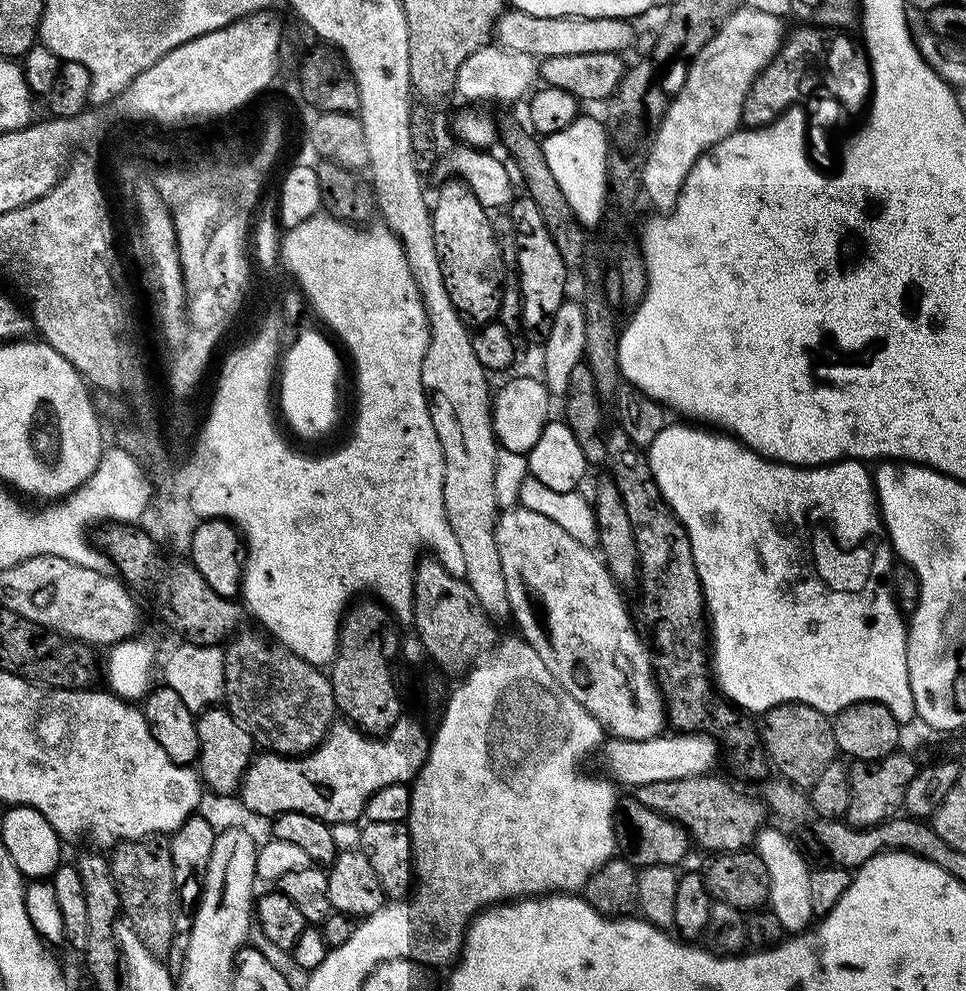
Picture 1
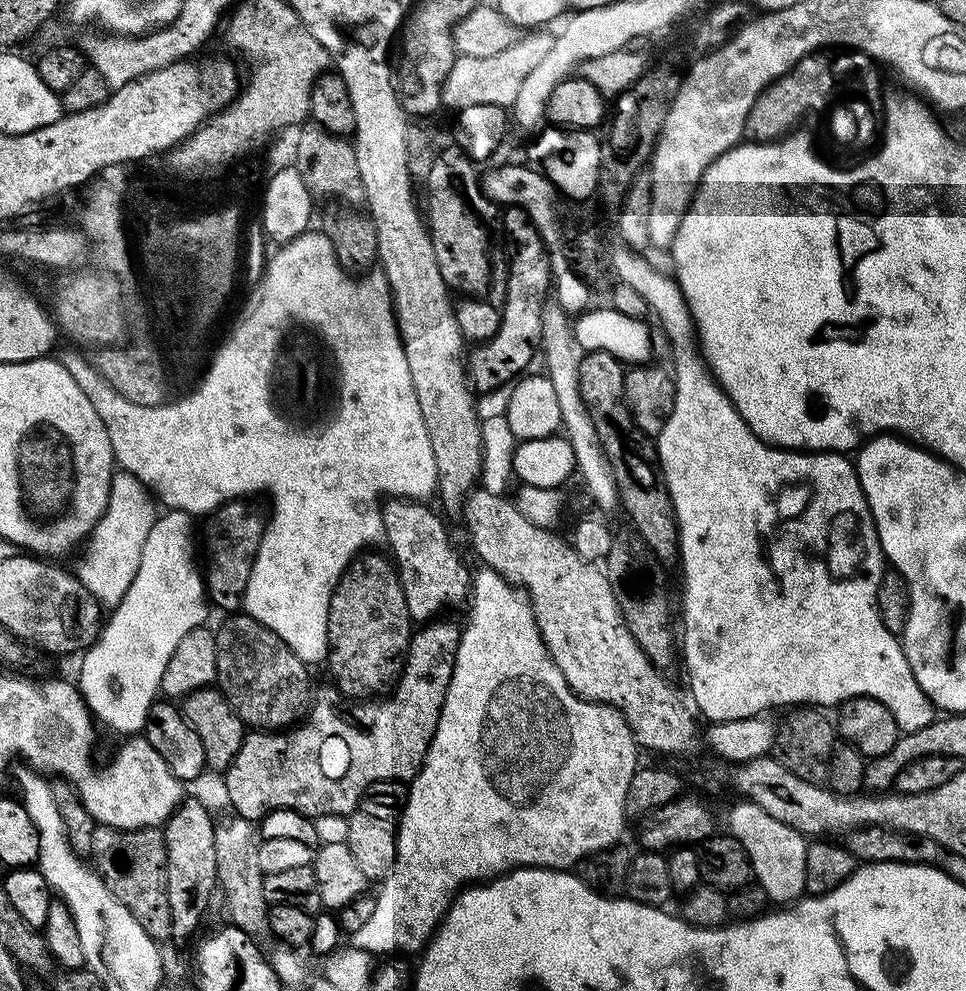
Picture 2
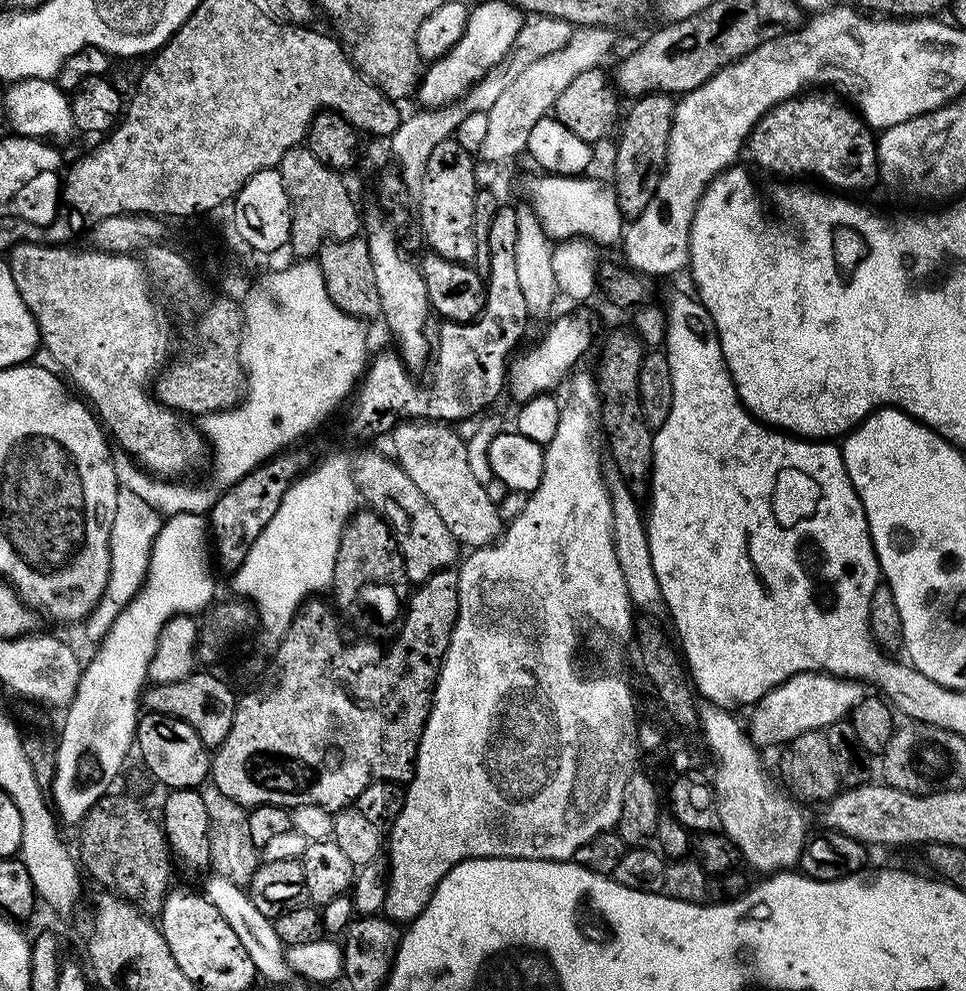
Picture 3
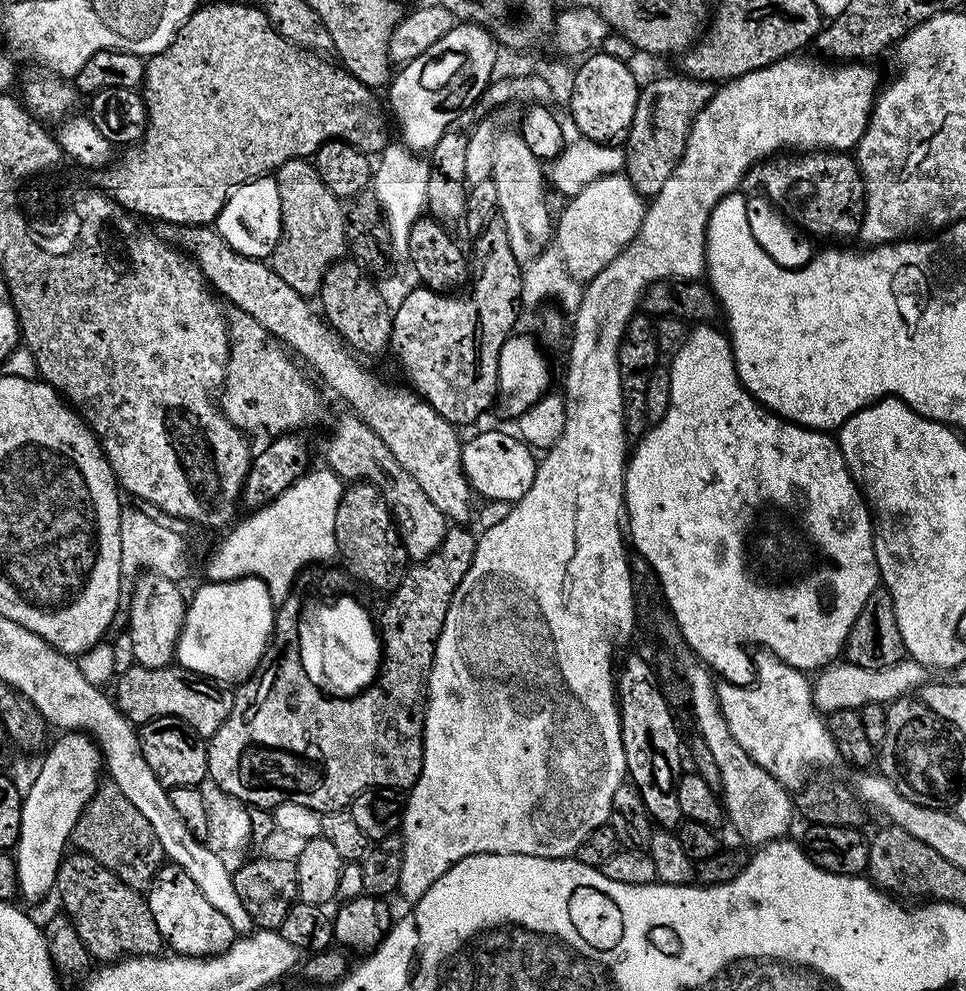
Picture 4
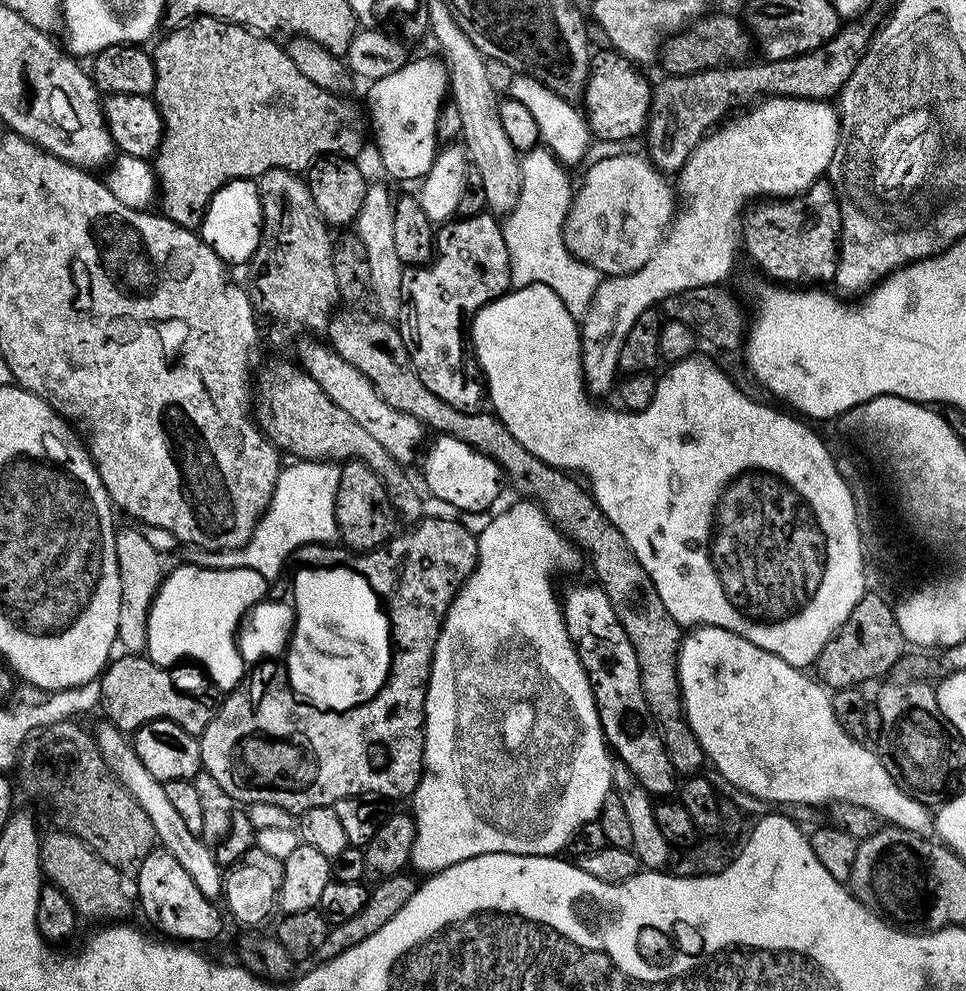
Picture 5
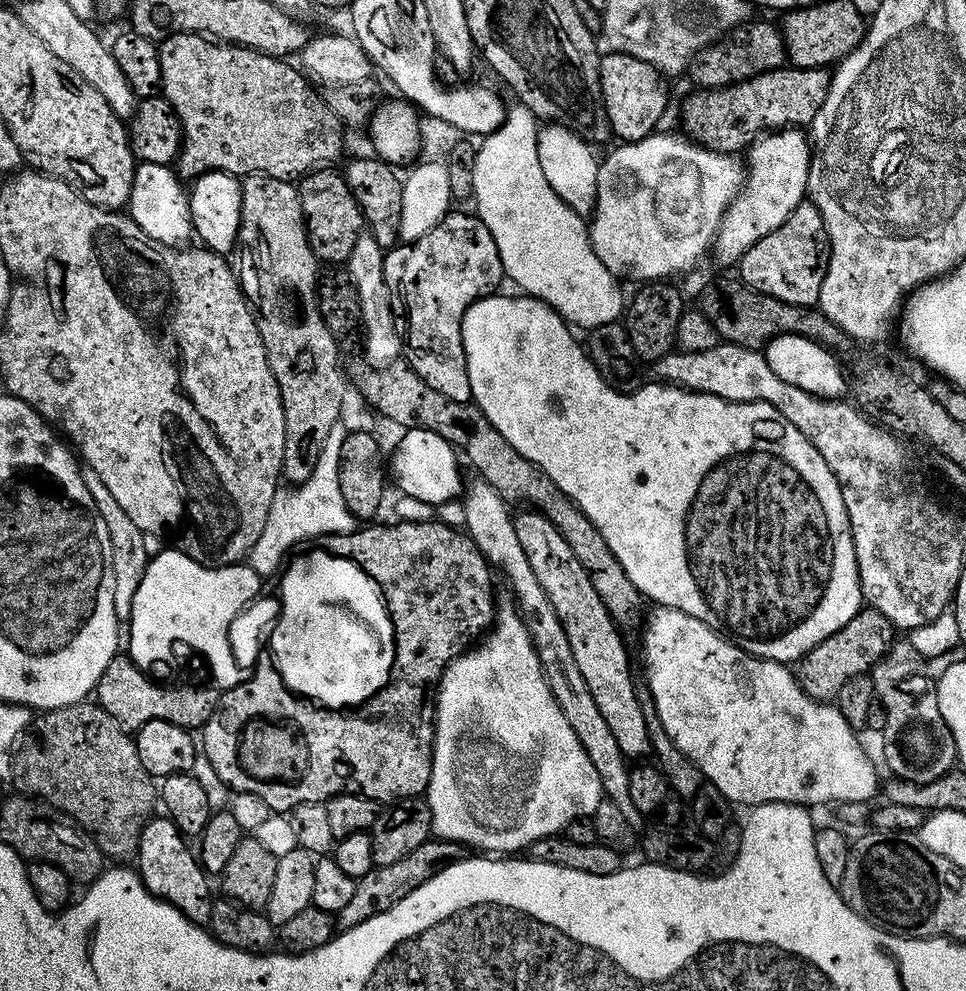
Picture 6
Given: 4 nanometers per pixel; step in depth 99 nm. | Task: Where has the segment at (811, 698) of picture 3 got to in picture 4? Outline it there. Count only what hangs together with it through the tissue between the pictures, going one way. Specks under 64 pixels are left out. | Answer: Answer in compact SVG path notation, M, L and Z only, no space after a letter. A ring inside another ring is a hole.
M905 658L881 669L864 669L849 662L833 662L823 670L817 671L812 684L812 700L816 711L827 714L834 710L865 708L867 704L889 705L901 696L909 695L929 683L931 671L917 660ZM842 663L842 664L840 664ZM816 676L816 680L815 680Z

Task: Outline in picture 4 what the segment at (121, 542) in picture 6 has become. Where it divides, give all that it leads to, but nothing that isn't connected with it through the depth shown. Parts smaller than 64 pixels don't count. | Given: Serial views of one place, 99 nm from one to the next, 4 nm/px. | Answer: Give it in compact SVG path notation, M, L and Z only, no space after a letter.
M153 571L135 577L136 589L132 601L126 604L128 640L132 643L132 660L147 668L167 668L176 654L176 639L184 625L186 596L180 593L181 585Z

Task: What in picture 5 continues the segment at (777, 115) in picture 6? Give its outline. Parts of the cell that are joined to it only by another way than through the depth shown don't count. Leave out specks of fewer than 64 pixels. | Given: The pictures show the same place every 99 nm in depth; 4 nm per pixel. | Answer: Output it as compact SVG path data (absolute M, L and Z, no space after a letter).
M848 22L837 30L834 38L814 50L810 50L801 56L786 58L785 60L770 60L752 64L744 62L739 66L725 66L723 68L711 68L685 76L665 75L664 81L658 83L652 90L652 105L648 111L646 125L646 156L651 160L655 168L665 174L679 173L680 169L690 158L690 154L702 142L709 131L729 119L741 106L751 106L770 96L792 96L803 100L827 100L839 97L841 88L854 74L854 66L864 57L868 43L872 41L874 28L864 22Z

